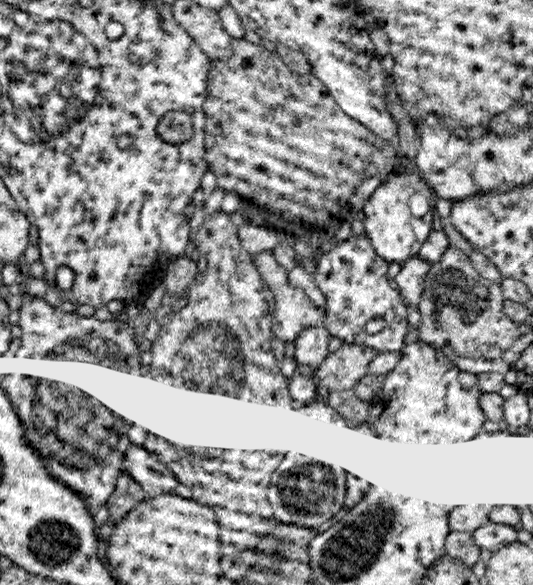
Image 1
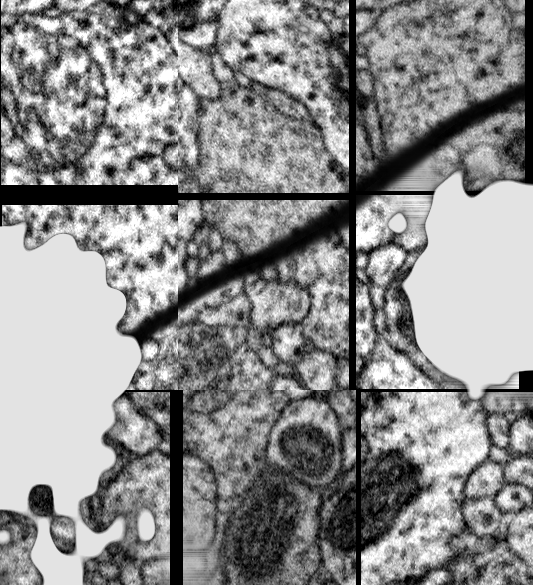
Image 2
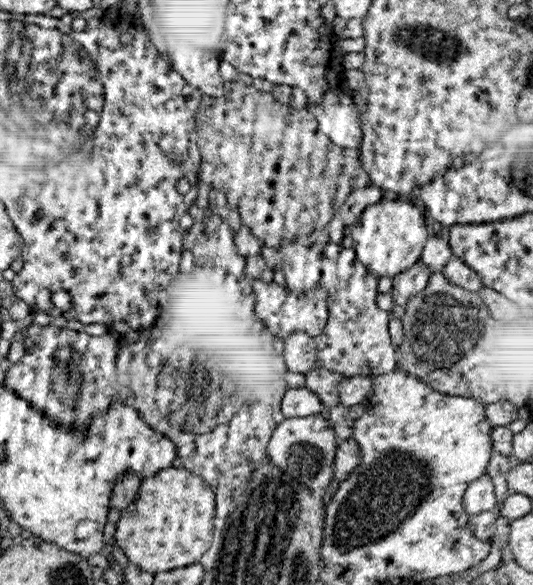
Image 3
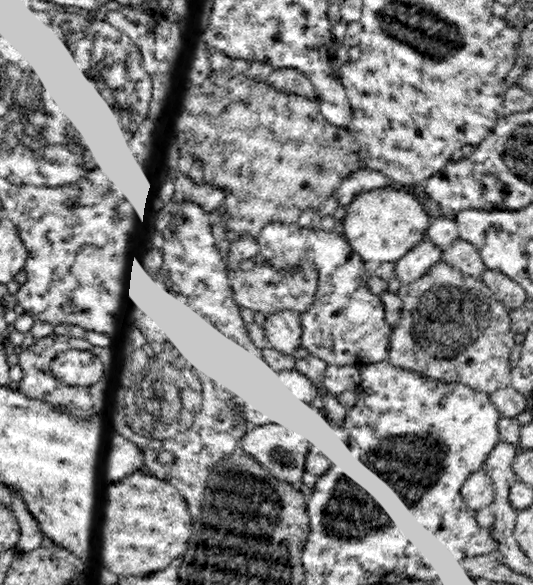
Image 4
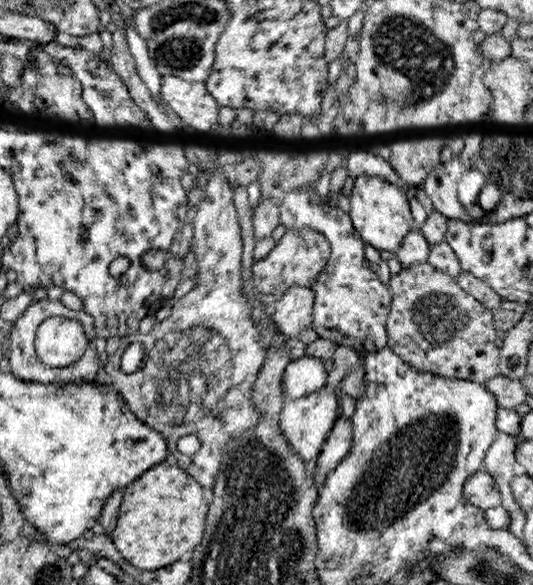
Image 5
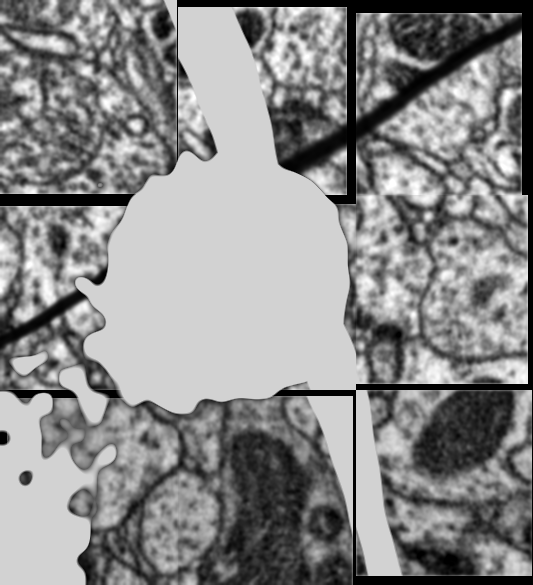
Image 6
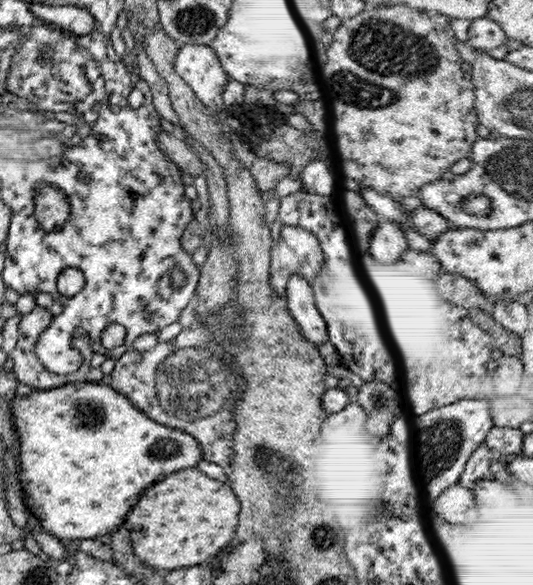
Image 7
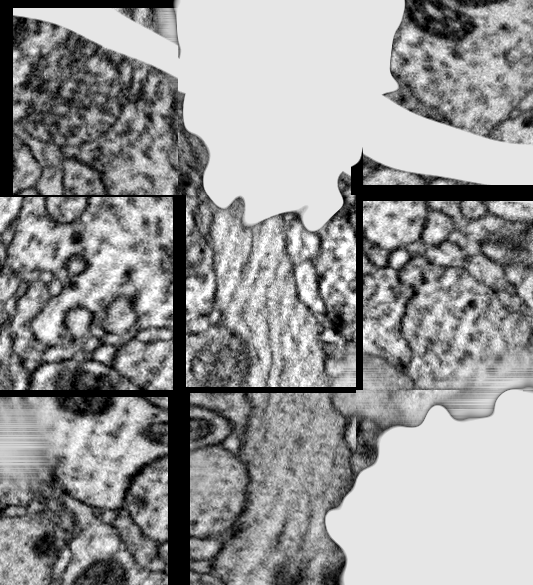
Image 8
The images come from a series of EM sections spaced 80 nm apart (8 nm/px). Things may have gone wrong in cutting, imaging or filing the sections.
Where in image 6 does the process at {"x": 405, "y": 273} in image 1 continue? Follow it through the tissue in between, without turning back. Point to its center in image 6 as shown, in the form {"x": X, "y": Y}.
{"x": 460, "y": 197}

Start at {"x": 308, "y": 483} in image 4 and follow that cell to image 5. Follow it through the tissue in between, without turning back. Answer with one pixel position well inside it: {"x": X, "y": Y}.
{"x": 339, "y": 439}

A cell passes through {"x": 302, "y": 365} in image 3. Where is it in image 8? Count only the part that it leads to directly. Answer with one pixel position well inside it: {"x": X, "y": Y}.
{"x": 305, "y": 278}

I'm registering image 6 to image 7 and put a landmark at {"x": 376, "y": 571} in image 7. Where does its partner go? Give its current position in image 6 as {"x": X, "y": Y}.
{"x": 420, "y": 539}

